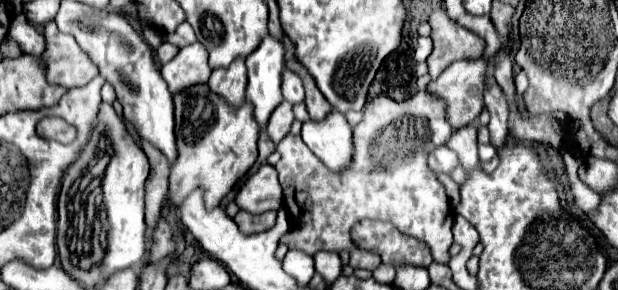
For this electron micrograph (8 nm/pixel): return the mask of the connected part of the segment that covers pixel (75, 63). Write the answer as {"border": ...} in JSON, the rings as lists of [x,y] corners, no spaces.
{"border":[[[54,22],[44,26],[46,48],[42,52],[42,62],[46,68],[46,80],[56,86],[74,88],[88,84],[98,68],[88,56],[80,50],[76,40],[68,34],[62,34]]]}

